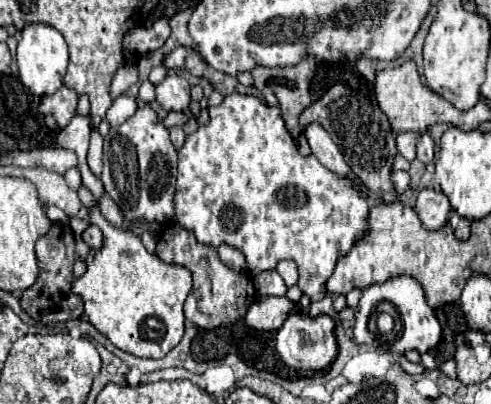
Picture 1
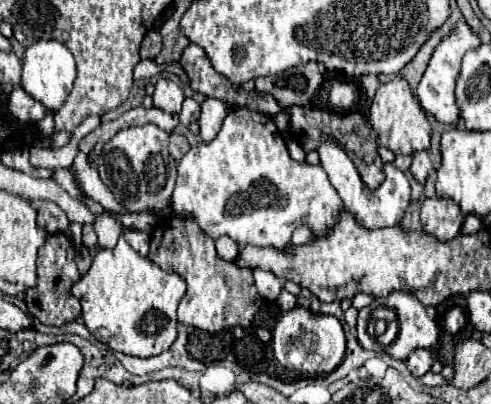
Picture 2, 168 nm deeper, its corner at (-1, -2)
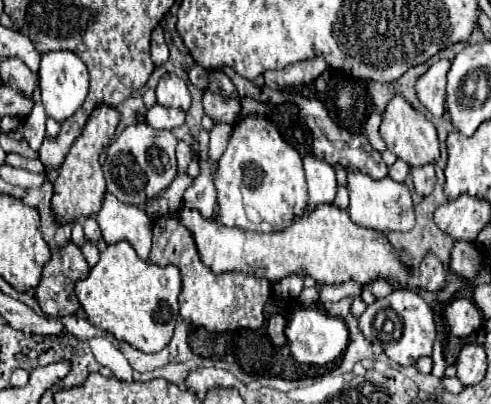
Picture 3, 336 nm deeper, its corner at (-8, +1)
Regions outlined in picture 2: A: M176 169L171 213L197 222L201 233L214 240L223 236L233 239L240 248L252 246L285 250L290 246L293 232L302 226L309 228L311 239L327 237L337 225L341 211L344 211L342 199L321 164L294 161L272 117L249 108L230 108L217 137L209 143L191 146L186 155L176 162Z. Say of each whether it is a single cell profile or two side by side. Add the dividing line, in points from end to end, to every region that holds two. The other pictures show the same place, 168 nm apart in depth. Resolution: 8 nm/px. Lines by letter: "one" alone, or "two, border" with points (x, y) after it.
A: one

